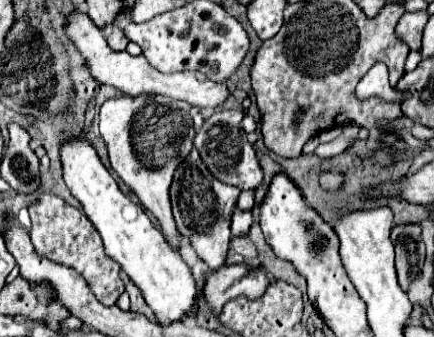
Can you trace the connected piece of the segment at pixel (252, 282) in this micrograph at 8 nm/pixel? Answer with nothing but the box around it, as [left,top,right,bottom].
[204,264,268,314]

